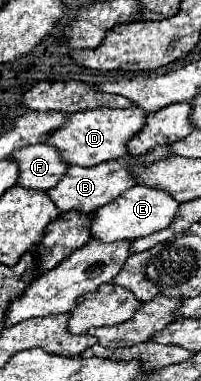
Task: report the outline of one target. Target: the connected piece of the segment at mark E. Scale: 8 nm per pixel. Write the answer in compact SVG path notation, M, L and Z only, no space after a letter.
M136 185L94 213L94 217L90 221L90 237L94 241L114 243L114 241L138 239L138 237L152 235L156 231L166 229L172 223L174 215L178 213L178 207L180 207L180 203L174 201L168 193L164 193L160 189Z

